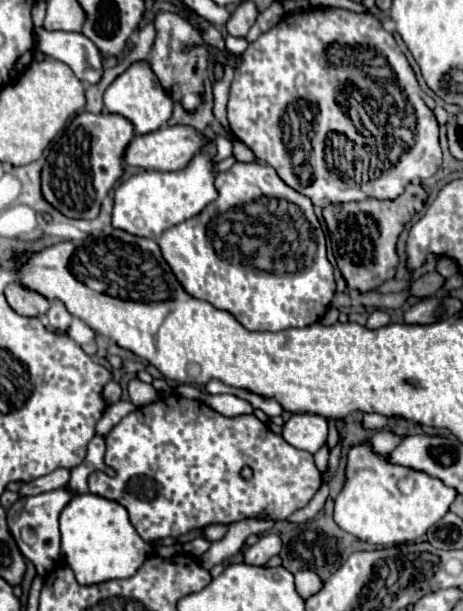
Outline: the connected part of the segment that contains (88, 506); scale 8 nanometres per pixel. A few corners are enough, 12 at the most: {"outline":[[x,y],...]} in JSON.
{"outline":[[71,498],[59,528],[81,586],[129,578],[153,550],[121,504]]}

